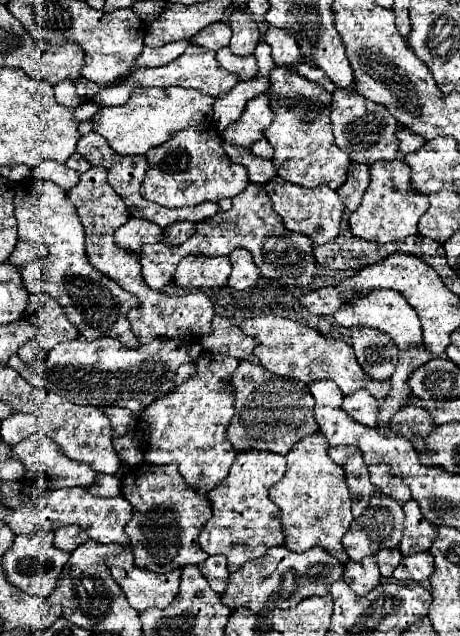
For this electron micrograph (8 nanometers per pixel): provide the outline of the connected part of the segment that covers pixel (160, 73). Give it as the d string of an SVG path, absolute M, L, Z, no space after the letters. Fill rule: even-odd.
M188 46L186 52L172 60L170 64L166 66L160 66L160 68L142 68L142 70L136 70L130 78L124 80L124 84L118 84L118 86L110 86L110 88L104 88L98 96L94 96L92 100L98 102L100 106L116 106L116 104L124 104L128 98L130 98L130 90L136 88L136 86L160 86L160 88L166 88L166 86L182 86L182 88L196 88L200 90L202 94L208 94L212 98L220 98L224 96L226 92L230 92L236 84L240 82L238 74L232 74L228 70L224 70L218 62L216 62L216 54L208 54L206 50L200 50L196 46Z

